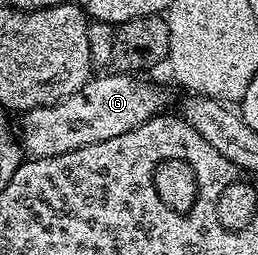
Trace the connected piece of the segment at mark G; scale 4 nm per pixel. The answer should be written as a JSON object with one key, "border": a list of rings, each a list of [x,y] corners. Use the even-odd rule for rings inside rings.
{"border":[[[100,73],[89,79],[82,89],[78,89],[78,93],[49,107],[36,107],[27,112],[23,116],[23,150],[37,159],[49,159],[55,155],[70,153],[74,149],[82,149],[86,145],[94,145],[98,141],[110,141],[110,137],[122,137],[122,133],[130,133],[130,129],[138,129],[138,125],[150,122],[155,115],[165,110],[164,95],[158,88],[151,87],[140,79],[131,79],[132,77],[128,73]]]}

